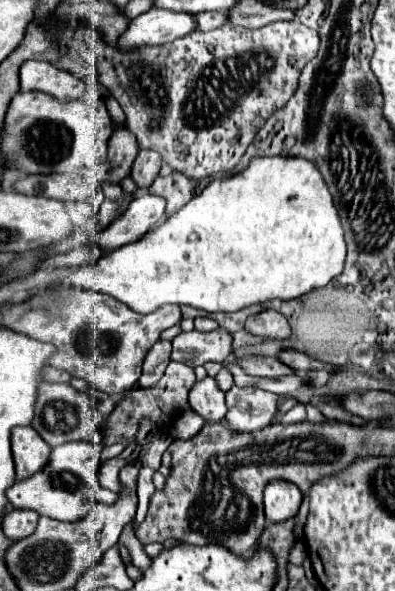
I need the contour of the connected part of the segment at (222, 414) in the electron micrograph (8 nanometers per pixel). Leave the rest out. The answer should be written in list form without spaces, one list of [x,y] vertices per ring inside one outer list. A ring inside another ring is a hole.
[[[204,378],[194,384],[190,390],[190,408],[204,418],[208,424],[220,424],[226,418],[226,404],[224,394],[218,390],[214,378]]]

